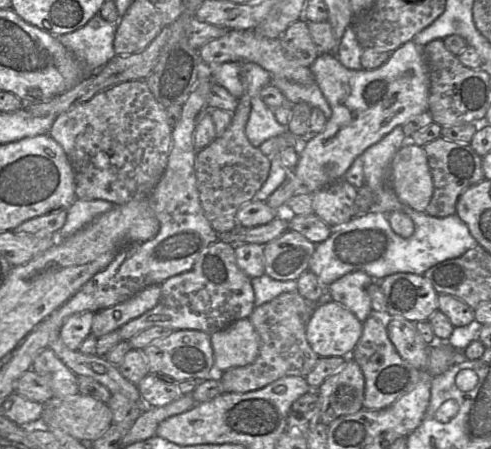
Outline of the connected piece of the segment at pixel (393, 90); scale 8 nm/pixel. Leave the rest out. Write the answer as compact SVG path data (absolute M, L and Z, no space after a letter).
M409 41L396 49L391 53L388 61L381 67L373 70L351 70L343 66L334 54L319 54L312 65L309 67L315 78L315 83L318 85L323 96L327 100L331 107L332 115L328 119L324 129L313 136L307 137L303 144L299 147L299 157L296 166L293 169L294 174L299 178L302 183L303 190L299 193L310 193L313 194L316 191L332 184L342 178L344 178L345 173L348 171L350 166L353 164L354 160L360 156L366 149L375 143L379 142L384 136L389 134L395 127L403 126L410 118L416 117L421 113L428 111L428 99L429 99L429 73L428 68L423 56L422 47L415 44L413 41Z

